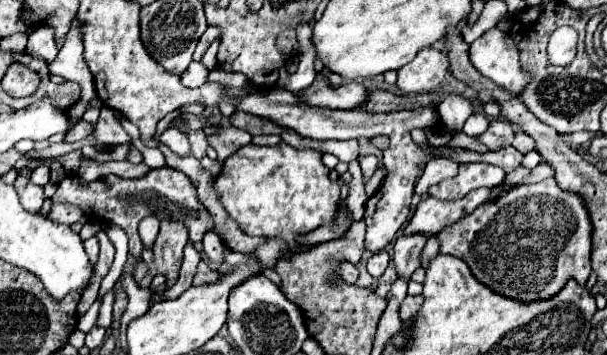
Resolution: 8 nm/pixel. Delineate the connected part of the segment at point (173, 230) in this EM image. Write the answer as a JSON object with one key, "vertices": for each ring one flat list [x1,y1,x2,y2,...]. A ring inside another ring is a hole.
{"vertices":[[160,222,160,232,152,246,154,260,148,266,147,275,138,283,140,288,148,288,156,275,176,280,180,272,182,250,188,242,188,228,182,222]]}

